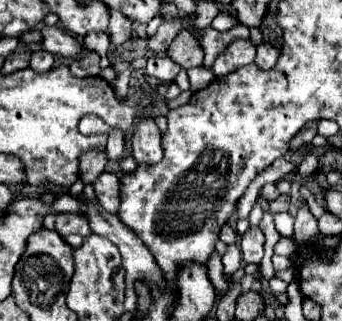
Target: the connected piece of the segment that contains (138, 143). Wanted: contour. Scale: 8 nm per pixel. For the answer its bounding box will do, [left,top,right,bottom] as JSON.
[131,119,163,165]

